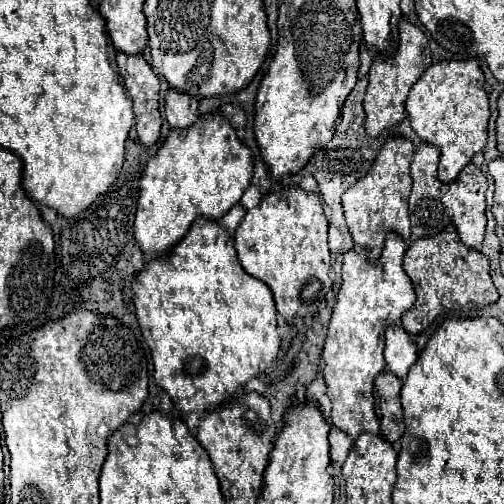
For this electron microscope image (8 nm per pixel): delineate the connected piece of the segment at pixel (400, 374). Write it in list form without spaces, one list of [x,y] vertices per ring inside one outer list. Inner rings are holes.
[[[399,324],[385,330],[385,360],[387,370],[397,378],[405,378],[411,364],[417,360],[417,344]]]

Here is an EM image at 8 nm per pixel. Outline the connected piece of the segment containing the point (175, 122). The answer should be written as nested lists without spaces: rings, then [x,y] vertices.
[[[169,88],[169,92],[165,94],[165,116],[171,128],[189,128],[191,124],[195,124],[195,120],[199,118],[197,104],[197,98]]]

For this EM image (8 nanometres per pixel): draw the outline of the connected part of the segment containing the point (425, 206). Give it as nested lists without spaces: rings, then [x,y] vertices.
[[[421,144],[415,150],[415,158],[411,162],[411,178],[413,178],[413,190],[409,196],[409,216],[411,216],[411,240],[423,238],[423,236],[435,236],[439,234],[447,224],[455,224],[457,232],[465,246],[479,248],[483,242],[487,218],[485,218],[485,190],[487,190],[487,178],[485,174],[469,162],[459,176],[443,184],[437,178],[437,164],[439,164],[439,148],[433,144]]]

